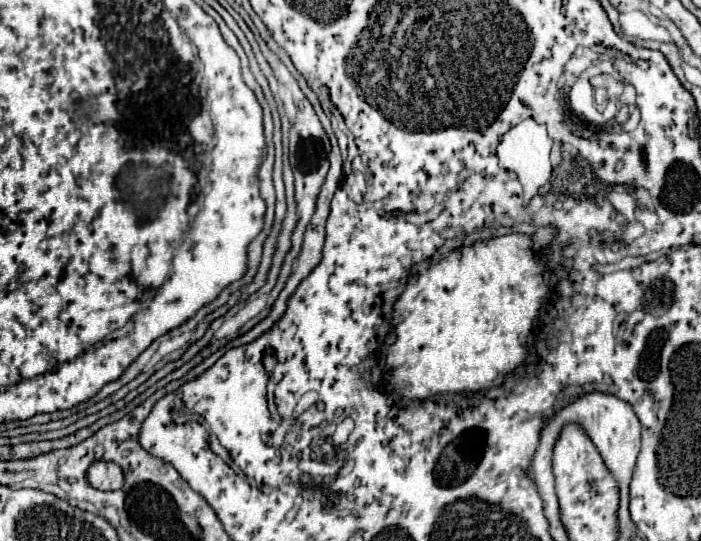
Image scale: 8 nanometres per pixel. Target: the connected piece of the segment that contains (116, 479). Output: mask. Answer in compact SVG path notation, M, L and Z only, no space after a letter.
M96 460L88 470L88 482L98 490L120 490L124 486L124 472L114 462Z

